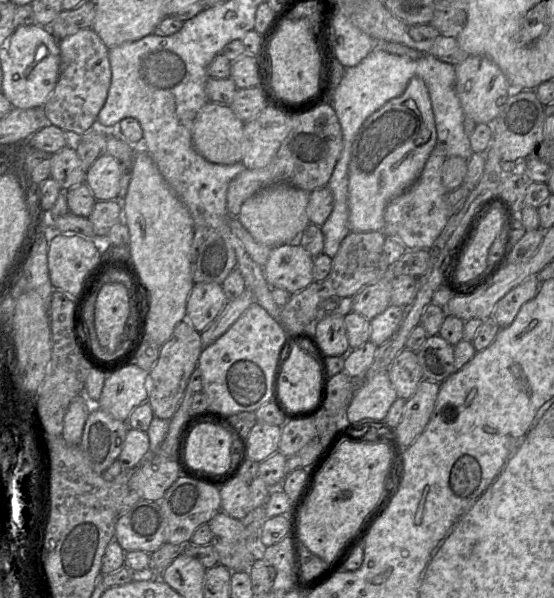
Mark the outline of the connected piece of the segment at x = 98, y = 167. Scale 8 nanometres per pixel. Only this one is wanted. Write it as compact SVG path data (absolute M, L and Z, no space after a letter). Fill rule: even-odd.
M108 153L100 155L87 169L85 183L97 201L118 200L119 160Z

